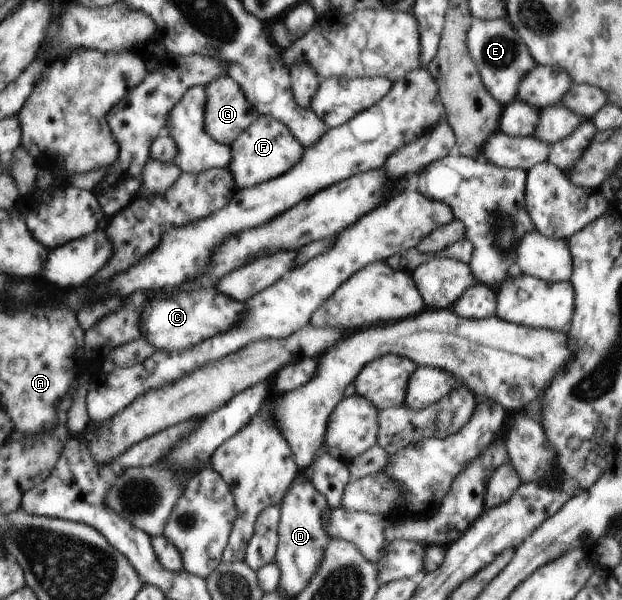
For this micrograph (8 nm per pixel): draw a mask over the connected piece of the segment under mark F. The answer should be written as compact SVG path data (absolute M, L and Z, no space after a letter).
M259 116L257 121L244 129L232 147L232 162L229 167L236 177L239 188L263 184L289 171L301 161L303 148L284 122L269 116Z

